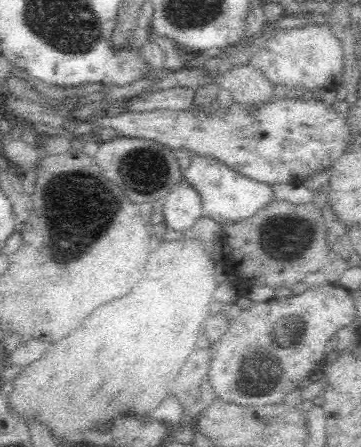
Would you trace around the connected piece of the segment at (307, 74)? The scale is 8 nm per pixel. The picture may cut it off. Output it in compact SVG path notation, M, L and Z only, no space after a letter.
M306 24L303 27L281 29L276 37L272 37L264 49L252 57L252 64L262 67L272 81L280 83L298 83L290 85L292 90L307 86L313 89L335 89L342 83L344 75L344 49L340 39L334 34L334 24L322 27L320 24Z

